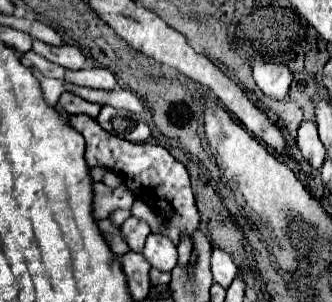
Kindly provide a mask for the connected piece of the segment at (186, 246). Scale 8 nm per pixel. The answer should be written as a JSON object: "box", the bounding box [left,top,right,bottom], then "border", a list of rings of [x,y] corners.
{"box":[177,234,193,266],"border":[[[182,234],[181,241],[177,246],[178,250],[178,265],[187,266],[190,261],[190,254],[193,249],[190,237],[186,234]]]}

